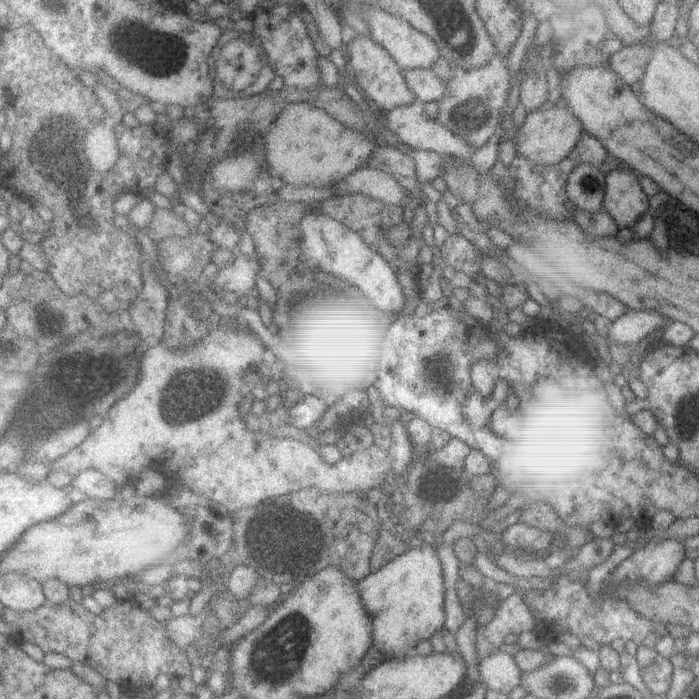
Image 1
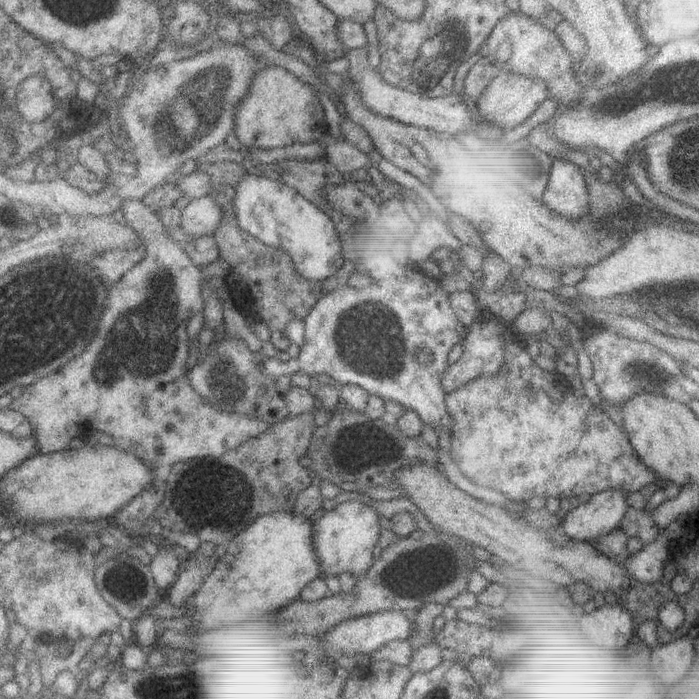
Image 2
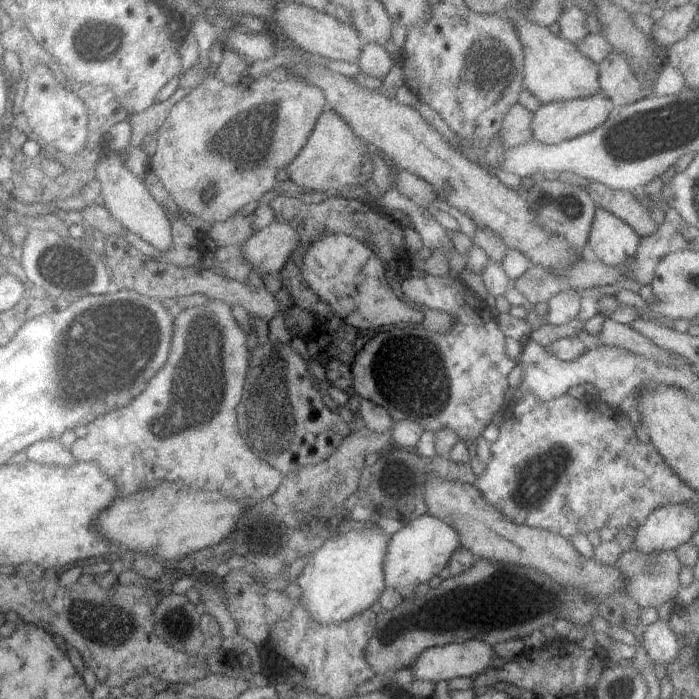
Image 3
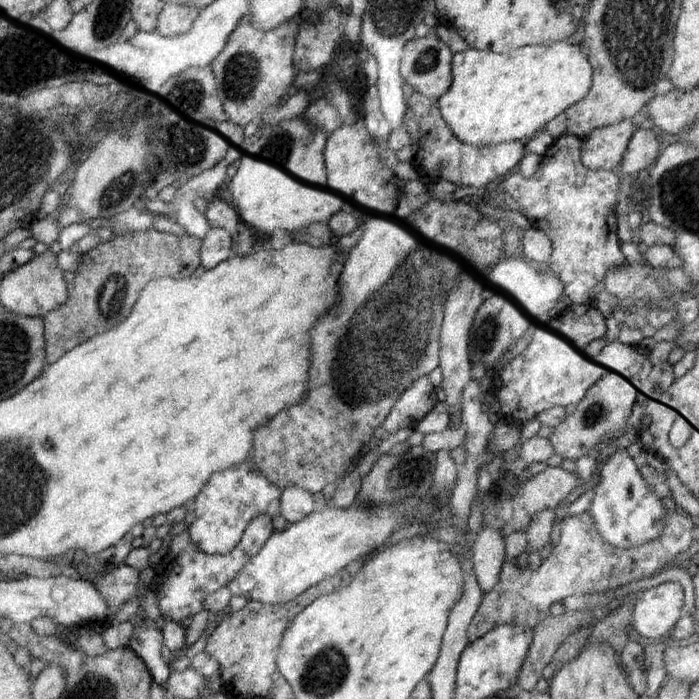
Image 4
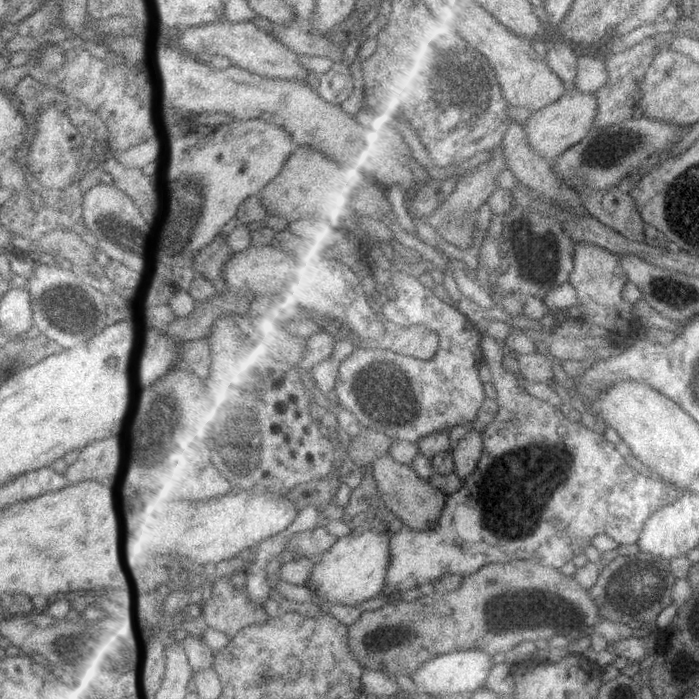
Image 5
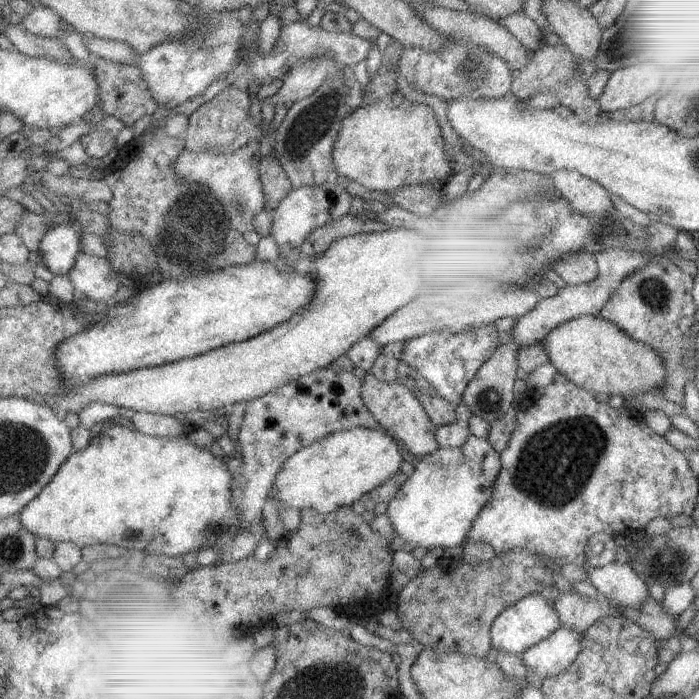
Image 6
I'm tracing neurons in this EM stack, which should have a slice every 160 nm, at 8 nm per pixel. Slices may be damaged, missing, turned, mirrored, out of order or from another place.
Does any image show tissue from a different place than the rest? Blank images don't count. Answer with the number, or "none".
4

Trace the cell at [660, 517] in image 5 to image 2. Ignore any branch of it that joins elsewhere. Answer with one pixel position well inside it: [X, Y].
[602, 513]

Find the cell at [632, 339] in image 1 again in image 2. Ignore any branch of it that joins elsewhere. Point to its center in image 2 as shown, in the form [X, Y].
[657, 255]

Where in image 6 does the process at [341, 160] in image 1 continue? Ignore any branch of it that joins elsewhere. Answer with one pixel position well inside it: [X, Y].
[383, 147]

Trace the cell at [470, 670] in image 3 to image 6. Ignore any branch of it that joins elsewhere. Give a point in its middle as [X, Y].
[524, 623]

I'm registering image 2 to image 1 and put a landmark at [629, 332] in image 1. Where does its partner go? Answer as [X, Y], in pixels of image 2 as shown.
[563, 306]

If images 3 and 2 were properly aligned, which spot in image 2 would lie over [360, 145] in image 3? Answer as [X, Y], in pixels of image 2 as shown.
[322, 105]

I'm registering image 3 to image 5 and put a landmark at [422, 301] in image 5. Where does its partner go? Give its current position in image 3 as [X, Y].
[447, 282]

